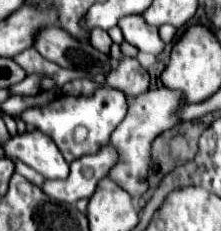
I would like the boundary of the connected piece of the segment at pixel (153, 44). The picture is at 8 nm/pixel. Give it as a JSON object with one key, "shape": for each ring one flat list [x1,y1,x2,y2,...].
{"shape":[[124,16,124,20,120,20,120,30,124,34,124,40,134,44,138,50,142,52,150,52,150,54,160,54,164,48,164,42,158,36,158,30,150,24,146,24,146,20,142,16]]}

